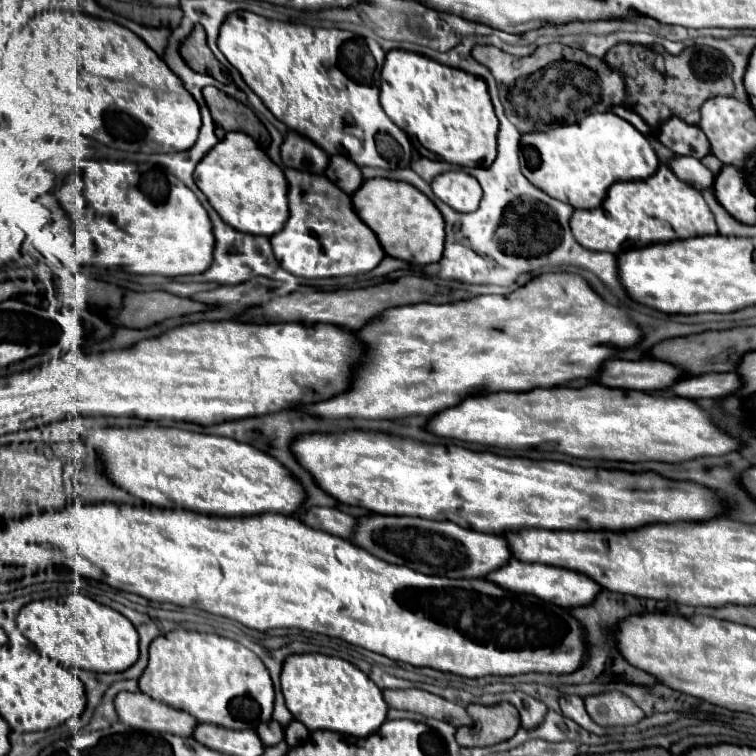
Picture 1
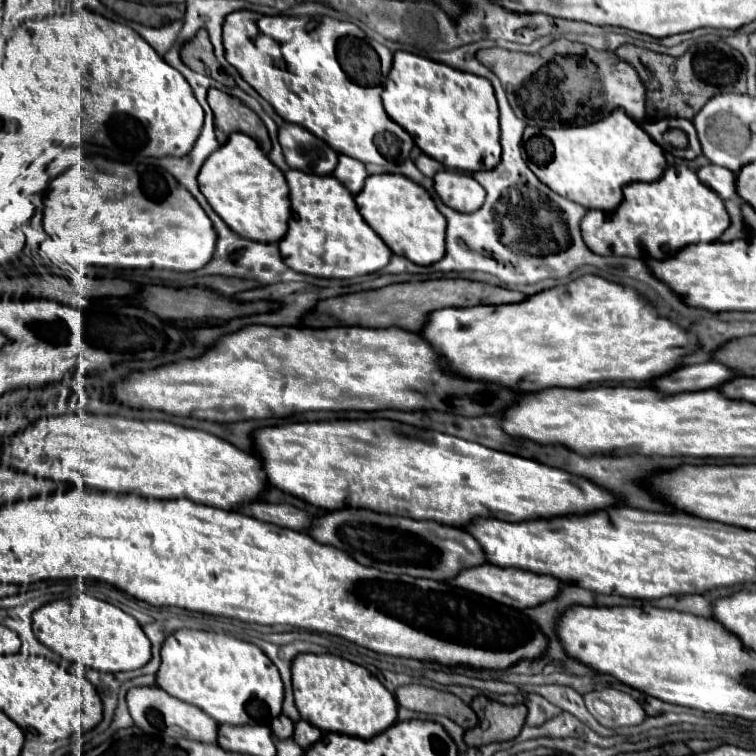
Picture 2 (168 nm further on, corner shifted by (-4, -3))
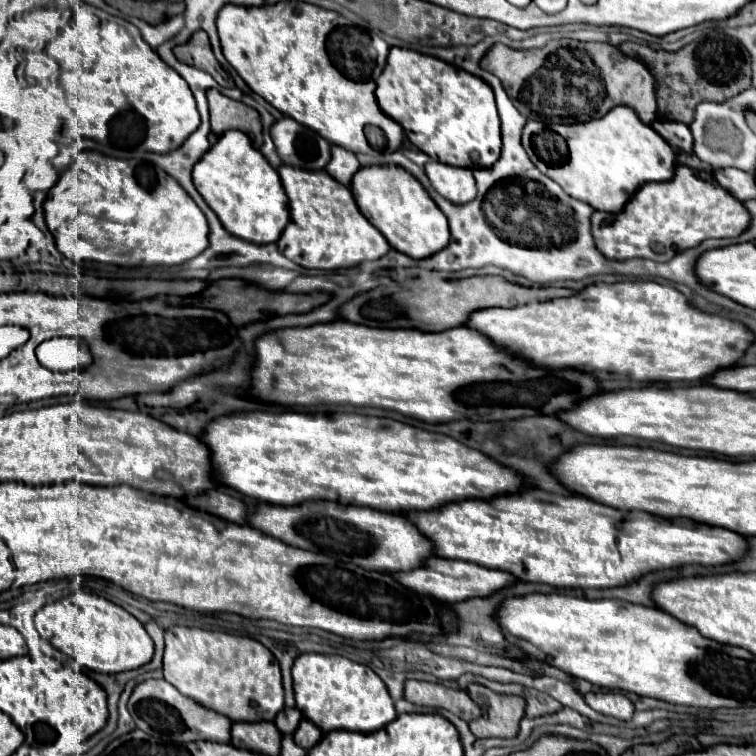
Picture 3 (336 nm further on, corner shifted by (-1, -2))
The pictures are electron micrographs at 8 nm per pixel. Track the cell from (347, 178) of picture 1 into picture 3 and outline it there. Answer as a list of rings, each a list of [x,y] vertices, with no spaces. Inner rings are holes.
[[[332,145],[332,159],[326,165],[326,171],[336,181],[340,181],[344,187],[350,187],[350,181],[358,169],[360,169],[360,163],[352,151],[342,149],[338,145]]]

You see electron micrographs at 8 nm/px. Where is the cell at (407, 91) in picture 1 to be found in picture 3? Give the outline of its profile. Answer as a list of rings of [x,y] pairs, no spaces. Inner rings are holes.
[[[392,47],[386,69],[376,81],[376,99],[380,109],[402,125],[406,137],[428,157],[440,161],[444,165],[456,165],[464,169],[492,167],[500,157],[500,119],[494,103],[492,87],[464,69],[450,65],[446,61],[438,61],[432,55],[422,55],[418,51]]]

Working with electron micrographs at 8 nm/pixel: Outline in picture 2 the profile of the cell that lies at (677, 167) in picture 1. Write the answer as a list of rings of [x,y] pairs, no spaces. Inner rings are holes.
[[[709,164],[709,166],[701,168],[697,174],[699,174],[699,180],[705,182],[711,190],[715,190],[723,200],[729,200],[737,192],[735,172],[731,172],[727,168]]]

